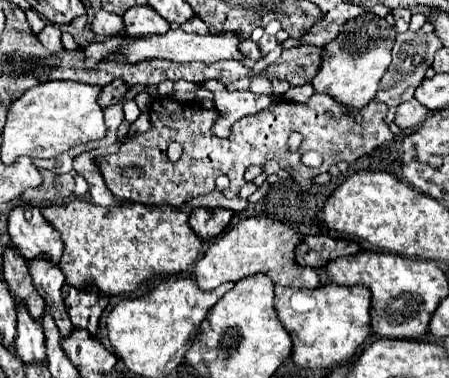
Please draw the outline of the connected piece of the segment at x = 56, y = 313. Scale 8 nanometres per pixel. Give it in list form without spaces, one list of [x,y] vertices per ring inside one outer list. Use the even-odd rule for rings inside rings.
[[[36,257],[30,261],[30,275],[34,279],[34,285],[38,293],[44,297],[48,311],[52,313],[62,337],[66,337],[74,327],[70,323],[64,299],[62,299],[62,285],[64,285],[64,273],[58,265],[54,265],[50,259]]]

